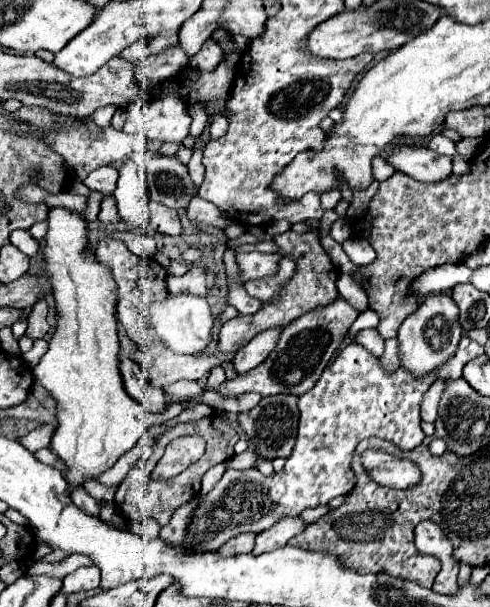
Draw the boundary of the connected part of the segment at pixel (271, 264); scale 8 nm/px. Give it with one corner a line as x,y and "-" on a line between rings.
259,251
237,253
237,263
241,269
241,283
249,279
261,279
261,277
273,275
277,271
279,259
281,257
277,253
259,253

